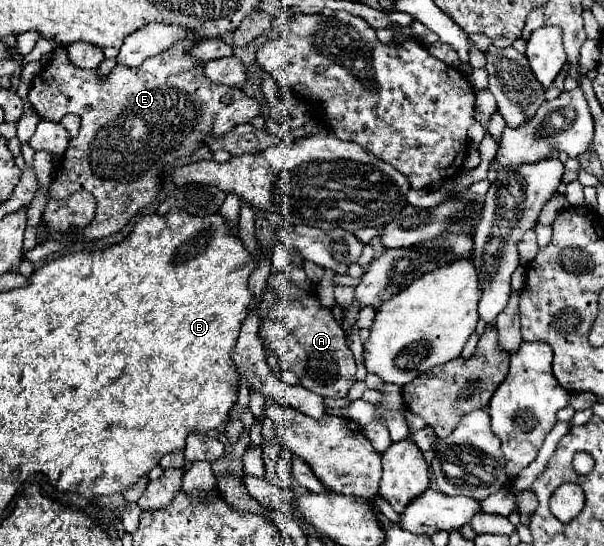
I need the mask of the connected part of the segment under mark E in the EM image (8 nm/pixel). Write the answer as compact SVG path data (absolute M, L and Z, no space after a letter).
M177 41L171 49L149 57L139 67L125 69L123 65L117 65L105 83L99 83L93 71L73 67L65 49L55 49L51 63L43 67L43 71L33 79L33 89L29 91L27 99L41 119L61 121L61 117L67 113L81 117L81 133L69 143L69 149L65 151L59 165L61 171L55 171L49 195L53 199L65 199L67 195L85 189L97 199L93 225L77 233L65 233L61 235L61 239L79 235L87 239L101 239L121 231L139 209L157 199L163 185L161 179L173 171L179 159L189 159L199 147L209 145L211 137L223 137L235 125L249 123L251 119L261 115L261 103L257 103L257 99L249 97L241 89L211 83L203 73L205 63L191 57L191 49L193 41Z

